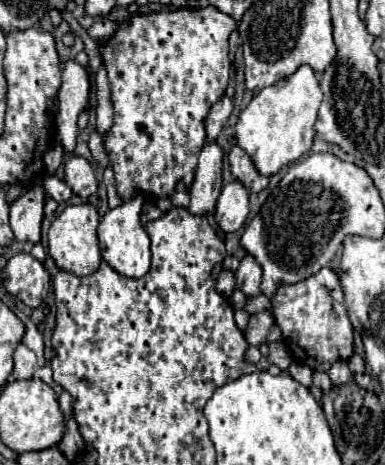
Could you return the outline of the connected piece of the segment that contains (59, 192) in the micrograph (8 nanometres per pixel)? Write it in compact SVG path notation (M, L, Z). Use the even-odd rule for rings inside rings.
M46 175L46 177L44 177L44 189L46 189L46 193L48 193L54 201L58 201L58 203L68 201L70 195L72 195L72 189L70 189L64 181L60 181L58 177L54 177L54 175Z

